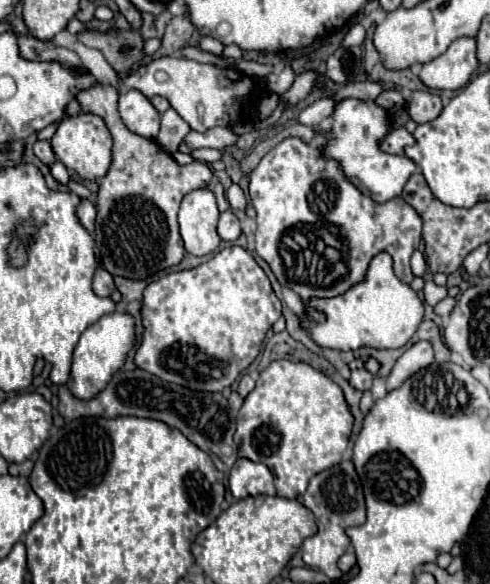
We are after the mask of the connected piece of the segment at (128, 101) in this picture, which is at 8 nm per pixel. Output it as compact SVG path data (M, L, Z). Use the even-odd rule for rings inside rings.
M137 89L119 95L119 115L129 131L149 131L149 125L159 123L159 113L151 101Z

